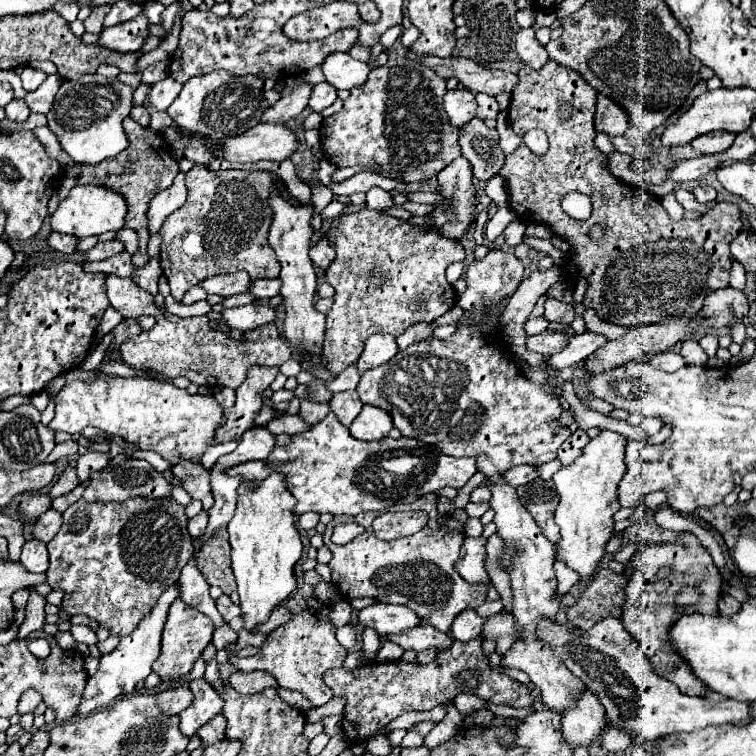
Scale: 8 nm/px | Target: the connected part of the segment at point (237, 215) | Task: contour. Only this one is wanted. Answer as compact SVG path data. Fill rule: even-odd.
M193 165L185 177L185 183L187 183L185 205L167 217L159 231L159 235L163 237L161 267L163 267L163 275L171 285L173 299L179 303L191 287L221 273L235 273L243 269L251 275L253 281L279 277L279 269L281 269L279 261L267 243L267 231L273 219L269 193L271 187L283 187L277 175L273 173L269 175L265 171L239 171L239 169L209 171L205 165Z

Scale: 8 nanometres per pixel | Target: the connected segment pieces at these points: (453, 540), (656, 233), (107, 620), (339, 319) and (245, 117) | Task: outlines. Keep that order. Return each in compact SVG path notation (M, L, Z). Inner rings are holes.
M427 493L412 505L402 504L402 511L412 509L429 513L429 523L419 533L411 537L401 537L395 541L381 541L375 537L371 523L379 515L378 512L359 513L355 517L337 515L327 523L323 539L333 553L329 567L333 571L333 583L337 585L337 589L345 599L373 597L375 601L381 601L381 603L407 605L421 617L421 621L433 625L437 631L443 631L443 633L451 629L451 623L459 613L463 613L465 609L477 609L479 605L485 603L487 585L467 583L453 567L465 539L465 525L461 521L455 521L453 517L441 515L435 503L437 503L437 495ZM349 521L363 525L365 533L347 545L333 545L331 533L335 525L349 523Z
M547 61L541 69L531 69L529 65L521 65L519 69L519 85L511 93L509 105L509 123L515 133L523 135L531 129L543 129L549 137L549 149L543 155L535 155L529 147L519 145L515 153L507 155L507 161L501 169L501 177L507 183L509 193L509 207L515 211L517 219L523 223L543 223L551 227L551 231L563 237L571 249L567 255L565 269L569 277L575 281L577 275L587 279L587 293L585 293L585 307L597 311L599 317L621 325L621 327L635 327L645 321L659 321L669 315L677 317L697 317L701 311L703 299L717 291L729 287L729 271L731 271L731 255L729 243L743 231L741 211L733 203L717 203L709 213L695 221L679 219L673 221L667 211L663 209L661 201L655 195L641 187L629 187L615 179L607 169L607 155L603 155L595 147L595 103L597 91L573 69L557 65L555 61ZM579 191L591 197L593 213L587 221L575 221L561 209L561 201L567 193ZM593 225L605 227L601 239L593 239L589 229Z
M131 497L123 503L87 503L79 499L63 513L63 525L47 543L47 549L51 557L47 583L65 593L61 607L69 615L87 615L95 619L99 625L109 627L111 635L125 637L139 625L143 615L149 613L159 595L179 581L181 569L193 555L193 539L187 533L185 507L171 497Z
M369 207L333 219L325 237L337 253L325 273L327 283L335 289L323 341L323 357L333 375L361 357L363 343L373 333L397 337L411 323L435 321L455 305L457 293L447 283L445 269L465 259L461 241L447 239L437 229L413 225Z
M213 71L209 75L189 79L183 85L179 97L167 109L167 113L173 117L177 125L181 125L181 129L199 133L213 141L223 141L249 131L253 125L259 125L261 113L265 113L269 105L271 103L267 103L263 95L261 77L253 77L253 75L235 77L225 71Z

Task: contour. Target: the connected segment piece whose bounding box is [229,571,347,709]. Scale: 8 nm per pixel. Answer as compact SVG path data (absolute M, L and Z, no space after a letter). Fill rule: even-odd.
M307 571L303 575L303 587L285 601L285 605L289 605L289 611L293 613L293 619L287 625L275 629L269 635L269 639L263 643L263 647L257 655L253 655L249 659L239 659L239 657L229 659L229 663L239 671L259 669L259 671L271 673L283 689L299 691L309 701L313 701L311 709L317 709L331 699L333 693L323 682L323 673L327 669L341 667L347 657L347 649L343 645L339 645L339 641L335 639L335 627L327 619L329 605L315 599L315 595L313 595L313 587L319 581L321 581L321 577L315 571Z

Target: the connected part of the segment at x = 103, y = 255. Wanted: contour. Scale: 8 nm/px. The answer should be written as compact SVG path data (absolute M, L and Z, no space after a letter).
M113 239L113 241L105 241L105 243L97 243L93 249L89 249L85 253L85 259L87 261L103 261L103 259L109 259L113 255L119 255L125 251L125 245L119 241L119 239Z

